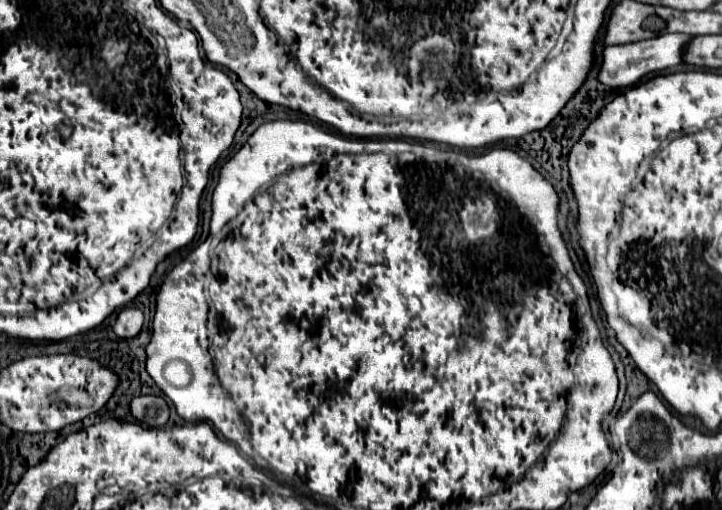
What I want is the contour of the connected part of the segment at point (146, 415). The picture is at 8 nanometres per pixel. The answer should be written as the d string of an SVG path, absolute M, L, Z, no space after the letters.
M138 396L130 402L132 416L152 428L162 428L170 418L170 406L162 396Z

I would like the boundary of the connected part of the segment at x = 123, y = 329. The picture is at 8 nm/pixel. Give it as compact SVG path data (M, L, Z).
M124 308L116 318L114 332L118 338L134 338L142 330L142 322L144 314L138 308Z

